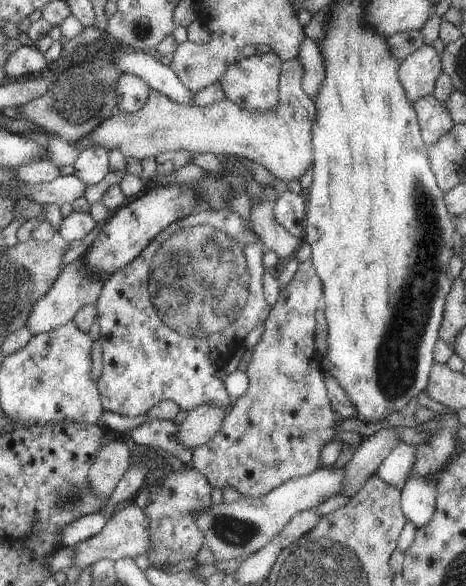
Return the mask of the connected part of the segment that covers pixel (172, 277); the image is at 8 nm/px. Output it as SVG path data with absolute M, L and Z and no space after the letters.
M202 207L184 219L169 224L164 231L154 239L144 251L127 267L121 268L116 274L108 276L104 281L99 299L96 301L97 319L100 323L99 342L103 347L103 374L98 380L100 396L104 400L105 411L117 413L123 417L137 417L152 411L163 401L175 402L180 410L191 411L201 404L219 406L226 411L233 405L229 392L225 388L224 374L229 368L229 362L245 348L245 340L249 340L249 332L263 324L272 315L273 304L269 304L269 296L265 296L265 244L257 236L253 228L249 228L249 220L243 220L229 208L213 210Z

